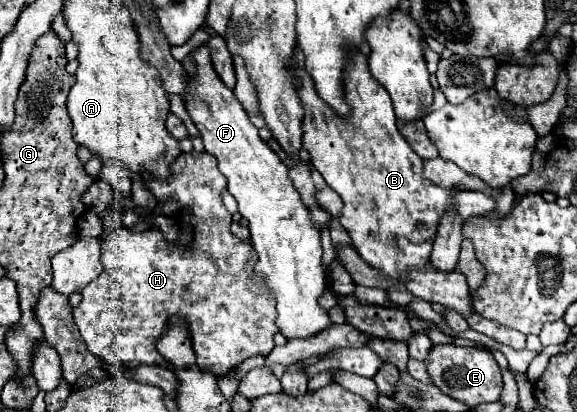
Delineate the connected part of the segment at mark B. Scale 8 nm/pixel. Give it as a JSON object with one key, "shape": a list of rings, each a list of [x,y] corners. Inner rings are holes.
{"shape":[[[295,48],[295,76],[299,80],[299,96],[305,108],[303,148],[311,154],[311,164],[325,178],[327,186],[341,196],[343,210],[341,210],[339,222],[349,232],[353,248],[371,268],[379,270],[381,278],[389,278],[395,282],[395,286],[403,286],[415,274],[419,274],[417,270],[421,270],[431,258],[431,248],[435,242],[439,222],[443,214],[449,210],[449,206],[453,206],[463,220],[477,214],[489,214],[495,208],[495,202],[481,192],[447,190],[447,188],[435,186],[423,176],[423,160],[411,150],[411,146],[401,136],[397,128],[397,118],[393,112],[393,102],[387,90],[383,90],[383,86],[379,86],[379,82],[375,82],[375,78],[371,76],[367,68],[367,58],[361,52],[353,54],[351,62],[345,68],[345,88],[347,88],[345,94],[351,106],[351,118],[337,116],[315,94],[313,82],[303,68],[303,54],[297,48]]]}

